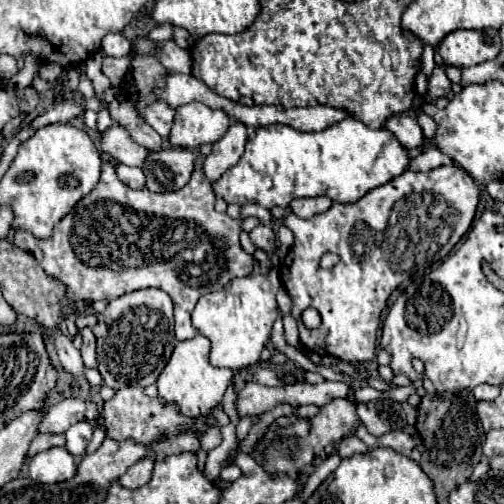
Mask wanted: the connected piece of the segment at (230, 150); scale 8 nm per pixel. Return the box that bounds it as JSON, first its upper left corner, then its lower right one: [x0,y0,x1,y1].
[202,122,248,182]

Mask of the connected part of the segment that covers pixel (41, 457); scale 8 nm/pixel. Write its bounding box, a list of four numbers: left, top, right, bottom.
[28,448,76,484]

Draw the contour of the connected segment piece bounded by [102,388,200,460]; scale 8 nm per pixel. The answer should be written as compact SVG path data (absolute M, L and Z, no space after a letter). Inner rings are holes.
M122 388L120 392L114 394L112 400L104 402L102 412L104 412L104 428L106 428L108 438L116 438L116 440L132 438L140 444L152 444L158 460L162 460L164 456L170 456L172 452L184 452L184 450L196 452L198 450L200 434L196 434L192 430L194 420L186 418L186 416L180 416L176 412L174 404L164 406L164 404L160 404L158 398L148 398L142 392L142 388ZM160 434L168 436L168 440L162 440L162 442L154 444L154 438L158 438Z

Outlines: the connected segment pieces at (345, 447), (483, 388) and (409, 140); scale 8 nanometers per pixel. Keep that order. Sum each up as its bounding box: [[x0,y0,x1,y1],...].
[[338,436,368,458],[472,384,500,402],[386,114,424,148]]

